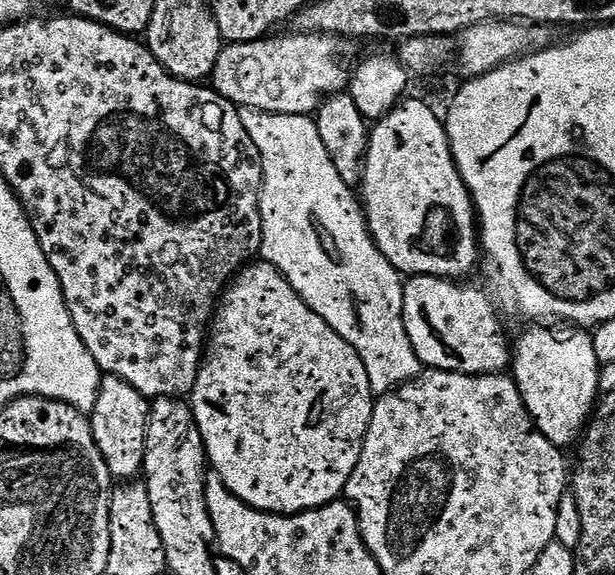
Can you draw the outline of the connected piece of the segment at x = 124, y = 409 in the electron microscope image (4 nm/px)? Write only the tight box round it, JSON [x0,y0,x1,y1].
[88,374,150,480]

